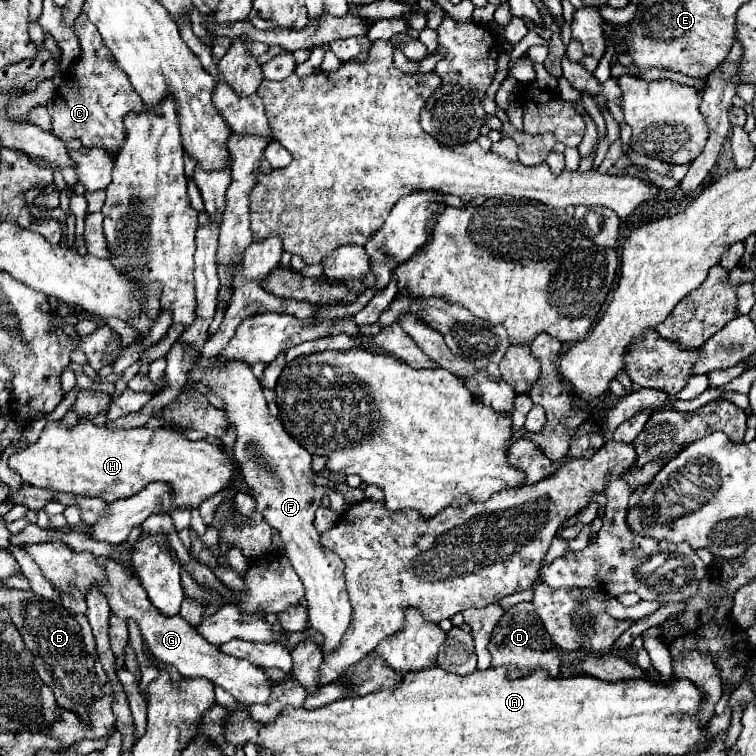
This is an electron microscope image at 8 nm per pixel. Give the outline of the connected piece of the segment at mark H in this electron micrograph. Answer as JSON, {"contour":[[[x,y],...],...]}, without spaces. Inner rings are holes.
{"contour":[[[61,421],[49,423],[37,443],[19,449],[9,457],[9,467],[33,487],[99,497],[107,503],[131,497],[145,485],[161,481],[169,485],[173,501],[167,511],[159,509],[157,513],[197,509],[205,499],[227,487],[239,473],[235,459],[205,439],[189,441],[173,429],[137,427],[109,431],[107,427],[95,427],[91,421],[81,421],[69,429],[61,425]]]}

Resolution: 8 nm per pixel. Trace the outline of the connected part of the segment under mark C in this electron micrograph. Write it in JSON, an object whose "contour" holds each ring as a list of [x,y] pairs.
{"contour":[[[81,13],[73,23],[75,35],[79,37],[81,57],[67,71],[63,87],[59,85],[53,95],[53,107],[49,109],[53,127],[51,131],[61,141],[79,139],[83,147],[101,147],[109,153],[117,153],[125,143],[125,127],[123,117],[143,111],[141,97],[133,91],[129,77],[117,67],[111,51],[103,45],[97,27],[89,21],[85,13]]]}

